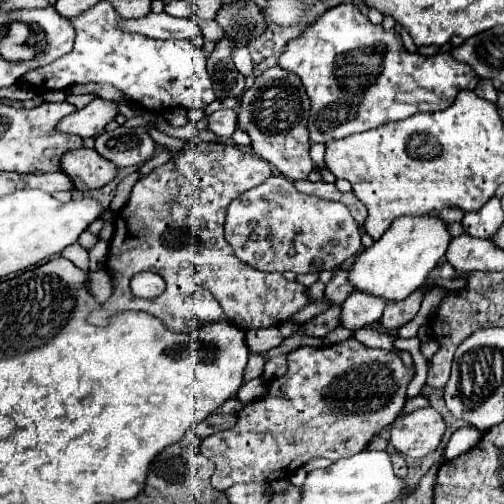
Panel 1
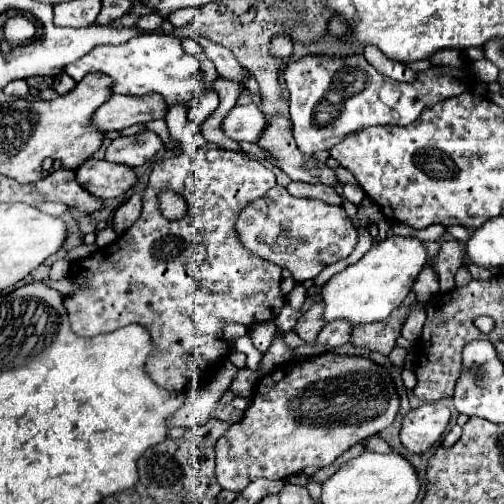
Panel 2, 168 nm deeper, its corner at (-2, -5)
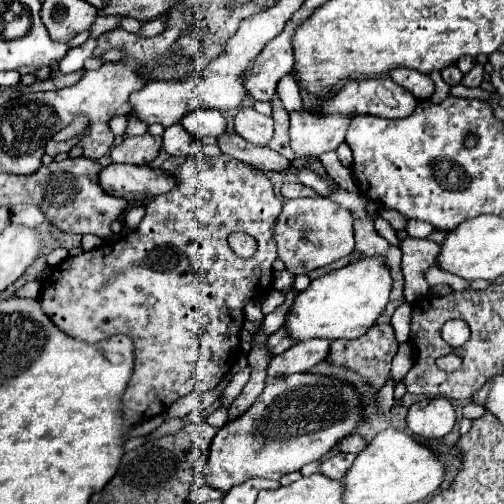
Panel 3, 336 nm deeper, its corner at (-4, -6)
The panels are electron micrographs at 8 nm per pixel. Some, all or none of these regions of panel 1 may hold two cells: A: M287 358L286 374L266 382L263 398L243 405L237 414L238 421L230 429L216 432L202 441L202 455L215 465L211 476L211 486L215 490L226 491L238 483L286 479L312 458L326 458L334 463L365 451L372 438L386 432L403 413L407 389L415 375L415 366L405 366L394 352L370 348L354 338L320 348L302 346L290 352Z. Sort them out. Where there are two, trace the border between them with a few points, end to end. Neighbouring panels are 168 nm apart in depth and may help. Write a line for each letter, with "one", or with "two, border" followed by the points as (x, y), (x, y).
A: one

